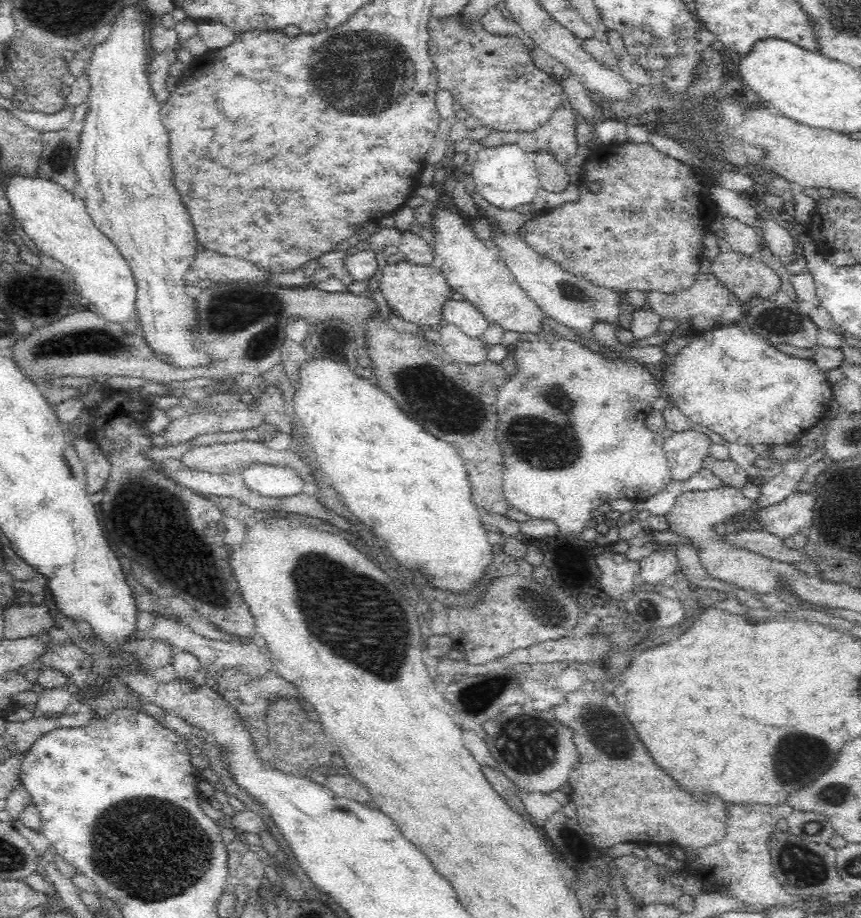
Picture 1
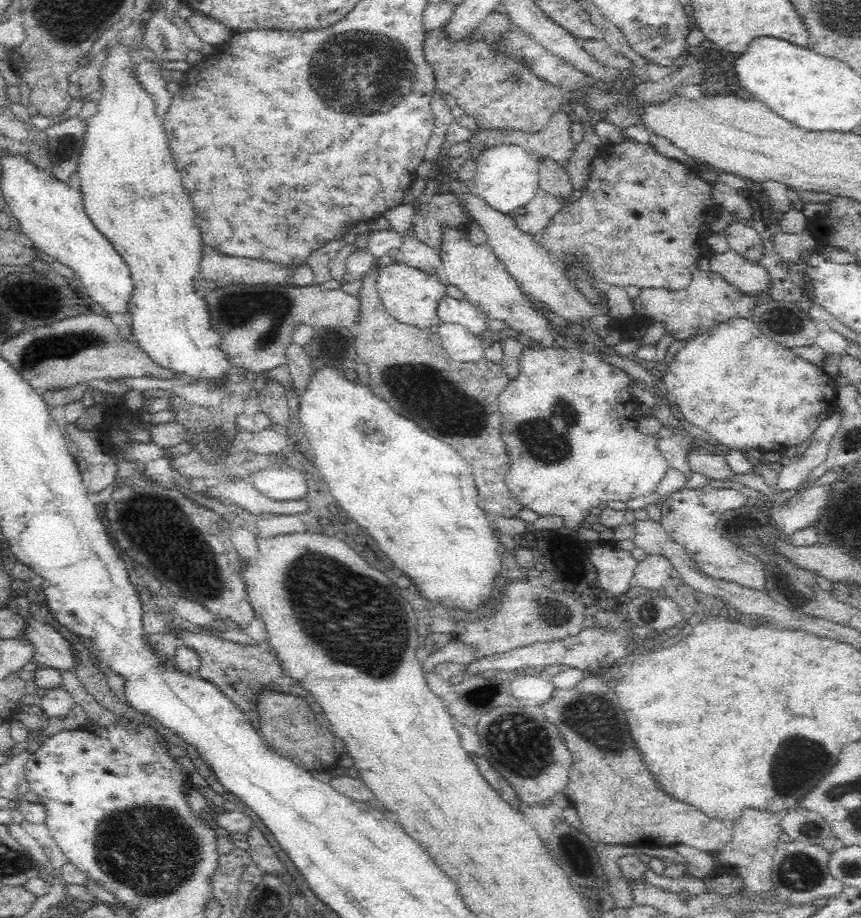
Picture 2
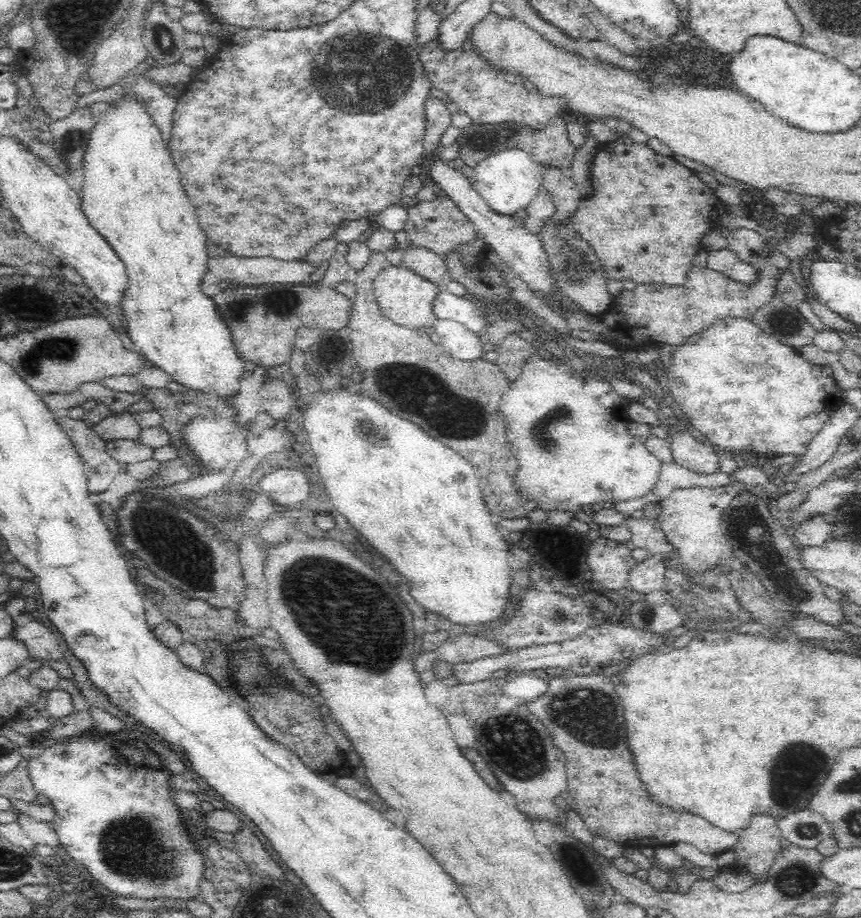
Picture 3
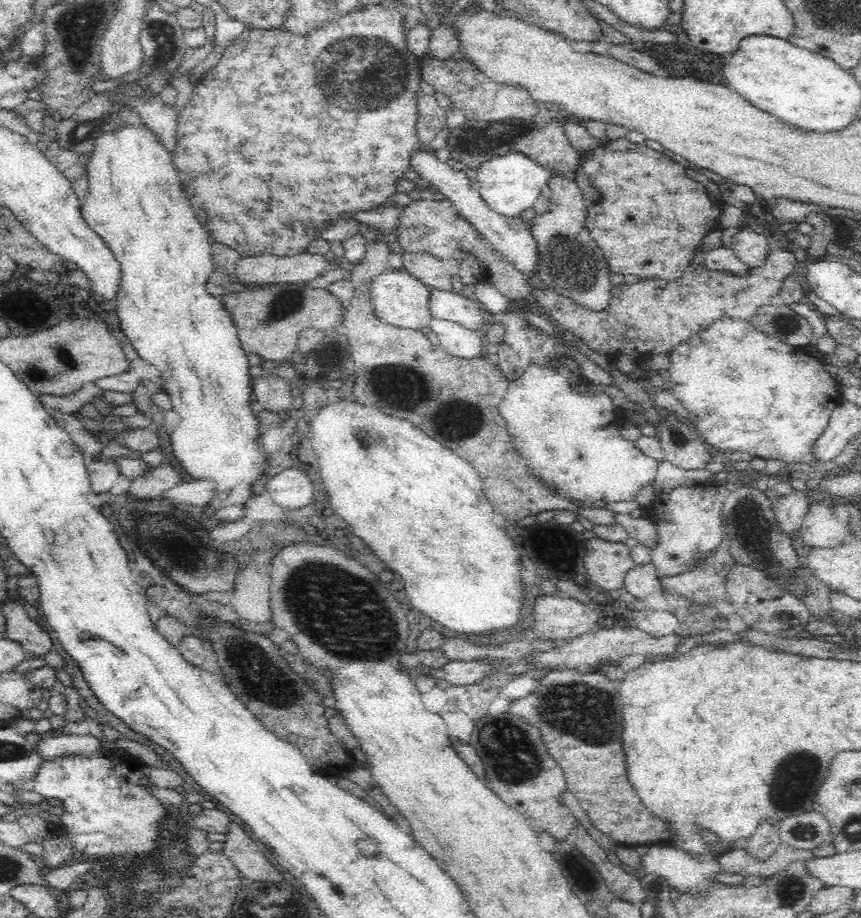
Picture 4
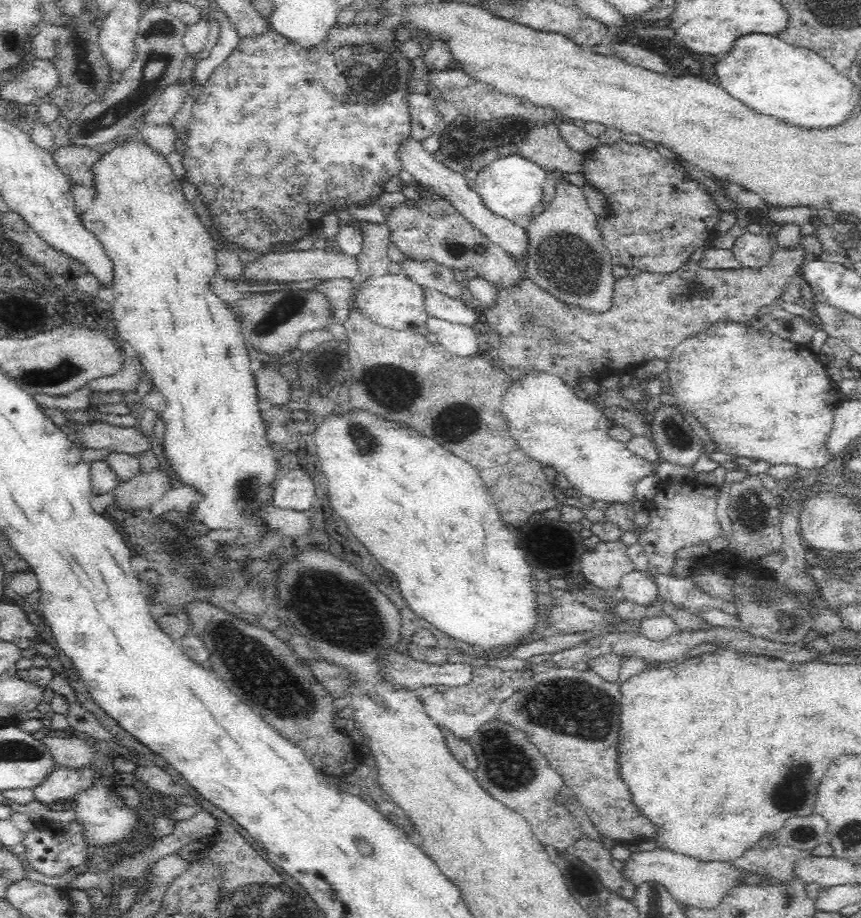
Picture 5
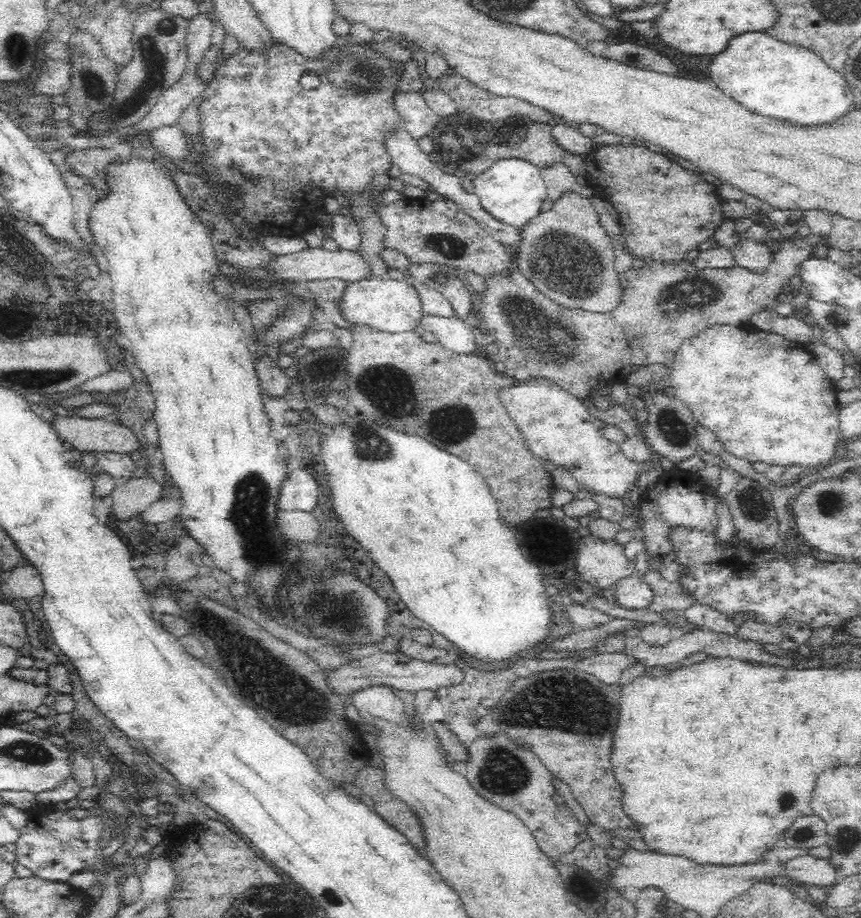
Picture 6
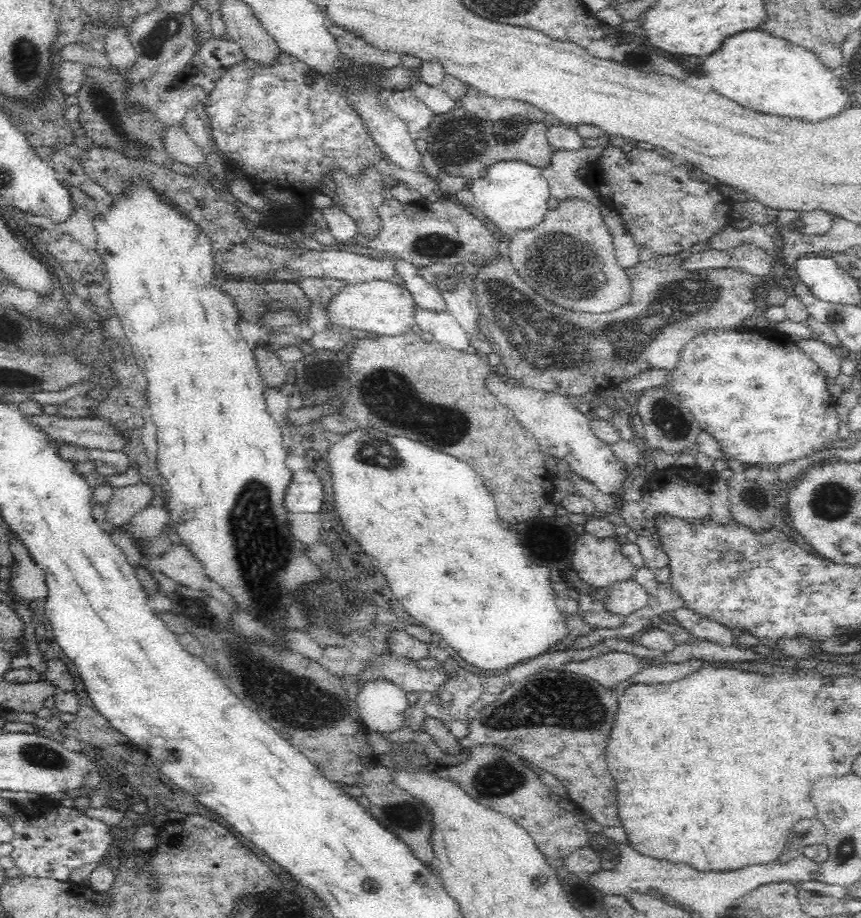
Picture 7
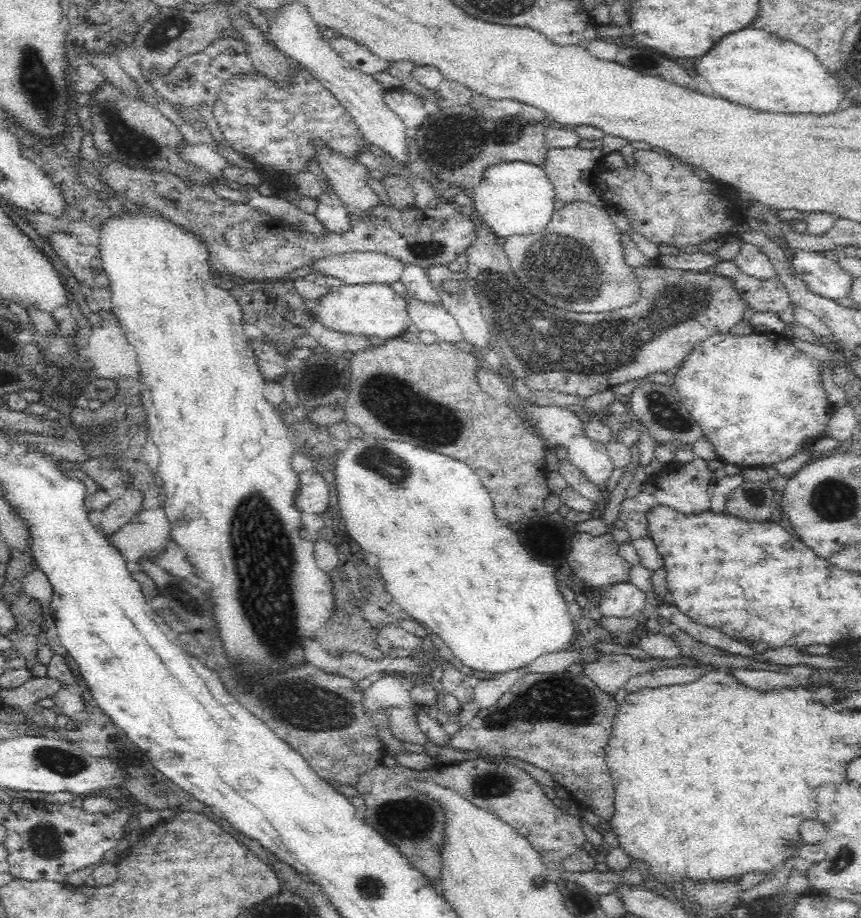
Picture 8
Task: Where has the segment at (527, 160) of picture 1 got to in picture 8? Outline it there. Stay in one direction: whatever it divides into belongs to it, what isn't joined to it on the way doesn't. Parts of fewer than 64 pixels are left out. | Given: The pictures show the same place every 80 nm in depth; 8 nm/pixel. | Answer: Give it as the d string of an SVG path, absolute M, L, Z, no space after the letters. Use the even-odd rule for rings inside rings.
M504 161L489 166L481 177L481 181L472 188L473 204L476 207L476 217L482 217L490 227L498 241L516 234L538 234L546 227L555 210L555 192L552 183L544 174L543 167L528 164L527 161Z

